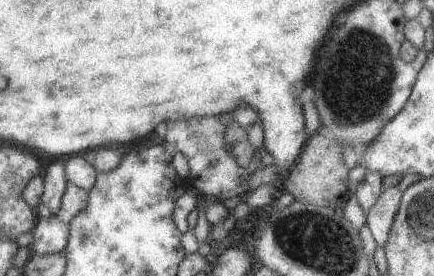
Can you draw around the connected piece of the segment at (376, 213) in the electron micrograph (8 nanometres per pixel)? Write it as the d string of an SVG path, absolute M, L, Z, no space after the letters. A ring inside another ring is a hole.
M397 186L382 190L373 206L366 212L366 225L376 242L383 248L389 236L395 213L400 205L401 193Z

